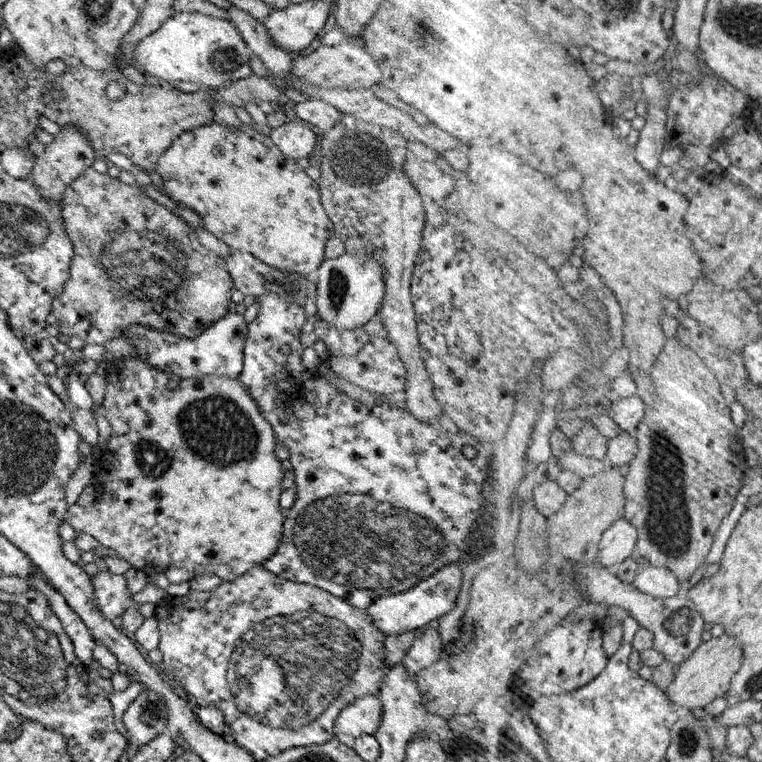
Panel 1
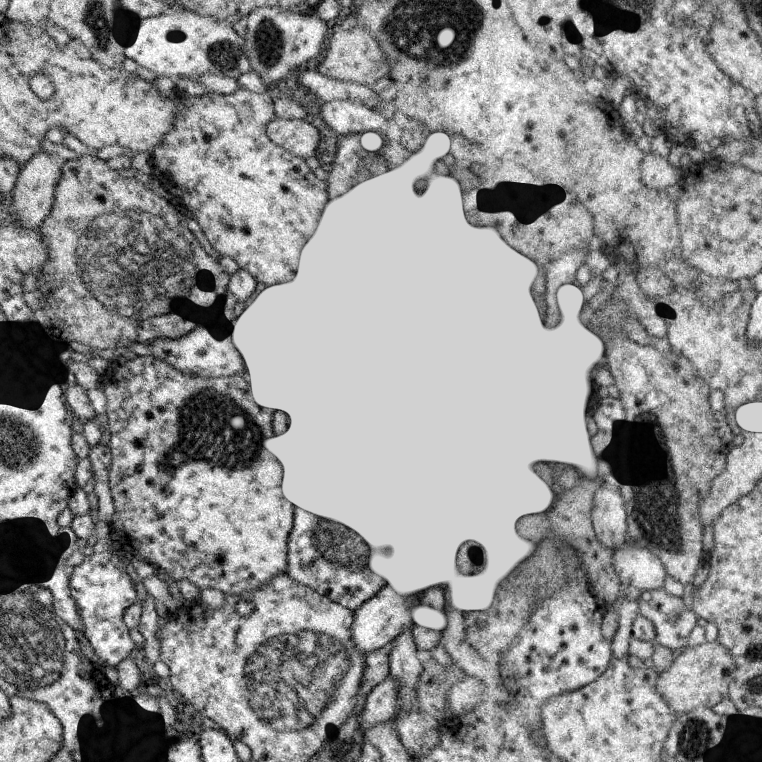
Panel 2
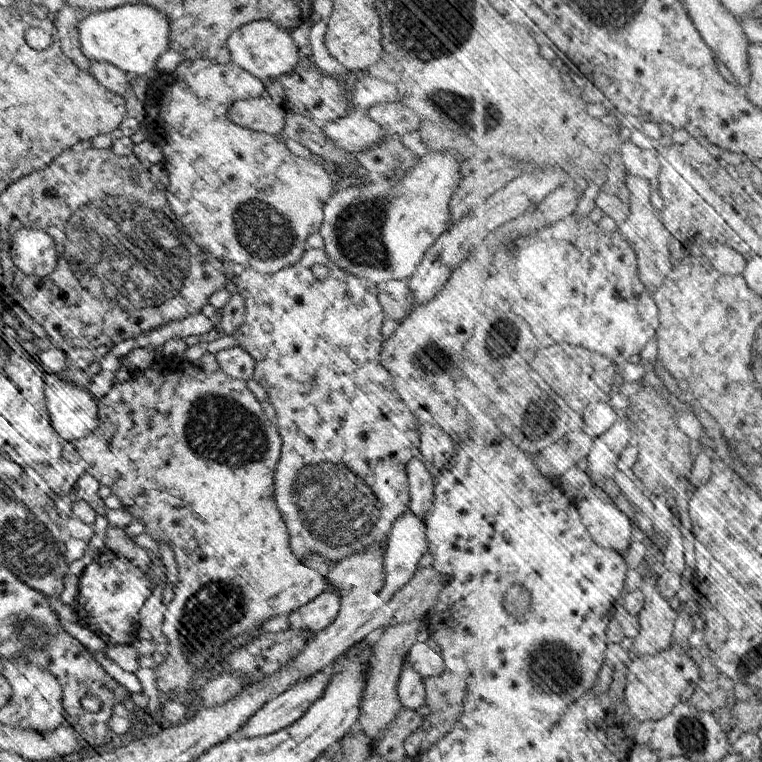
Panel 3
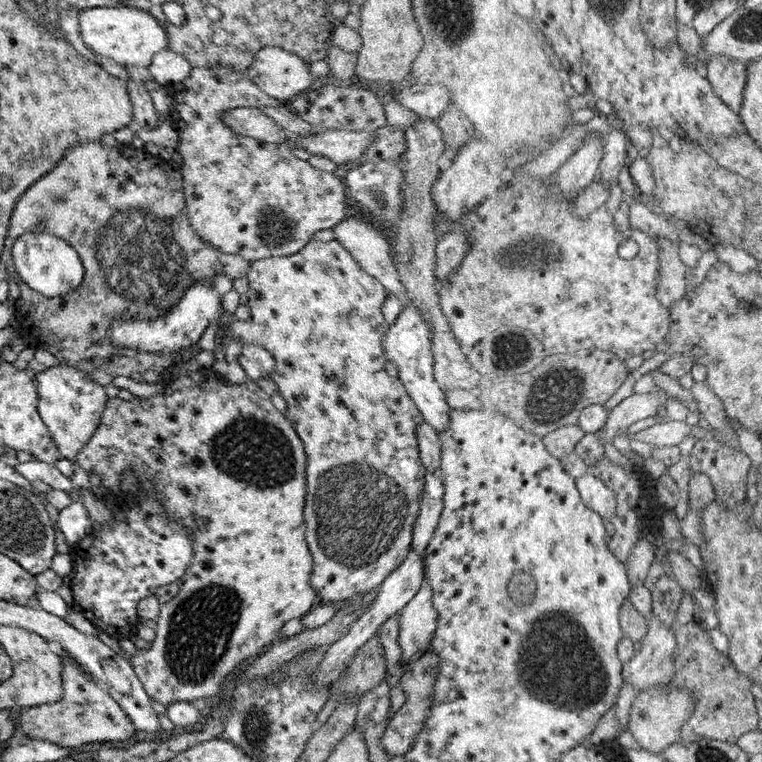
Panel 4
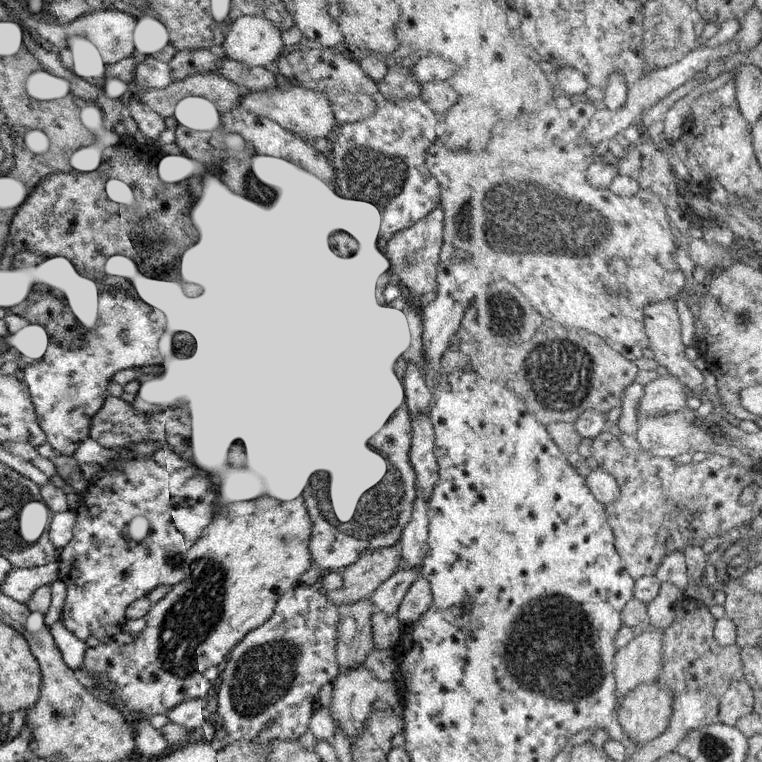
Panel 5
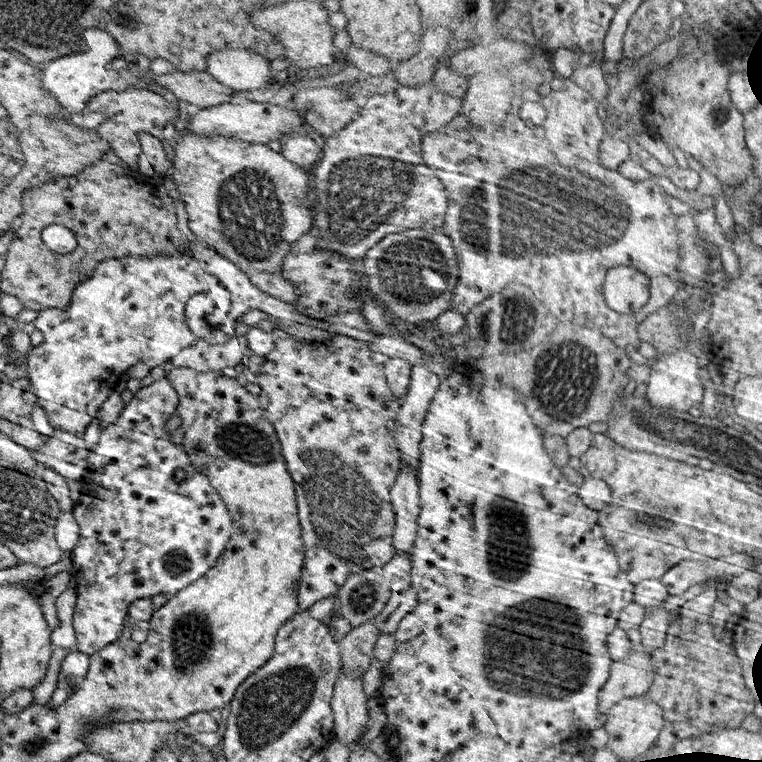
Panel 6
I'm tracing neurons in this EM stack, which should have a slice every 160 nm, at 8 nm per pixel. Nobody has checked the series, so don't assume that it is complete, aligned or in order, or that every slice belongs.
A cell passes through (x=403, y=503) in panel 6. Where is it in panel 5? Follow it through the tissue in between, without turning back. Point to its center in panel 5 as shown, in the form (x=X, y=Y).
(x=414, y=543)

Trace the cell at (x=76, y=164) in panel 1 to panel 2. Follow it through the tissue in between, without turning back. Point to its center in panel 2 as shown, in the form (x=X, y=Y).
(x=32, y=198)

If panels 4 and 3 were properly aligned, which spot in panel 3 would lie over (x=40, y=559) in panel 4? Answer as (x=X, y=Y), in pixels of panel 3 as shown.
(x=49, y=568)

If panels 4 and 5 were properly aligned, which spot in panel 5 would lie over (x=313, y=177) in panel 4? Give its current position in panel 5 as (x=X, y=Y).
(x=311, y=157)

